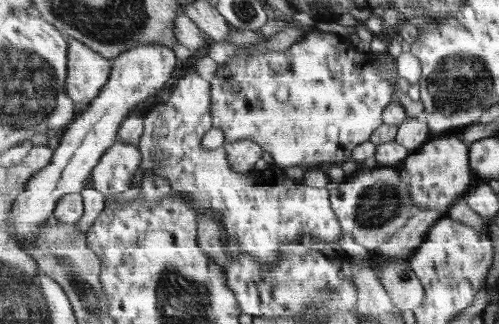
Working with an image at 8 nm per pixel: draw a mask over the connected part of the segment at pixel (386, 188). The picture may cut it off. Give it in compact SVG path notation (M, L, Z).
M401 165L375 166L372 170L364 170L358 176L348 177L342 183L337 183L337 188L330 190L333 210L341 220L341 228L345 233L351 234L352 238L367 248L373 256L376 256L377 247L403 228L419 210L413 202L409 179L411 174Z

